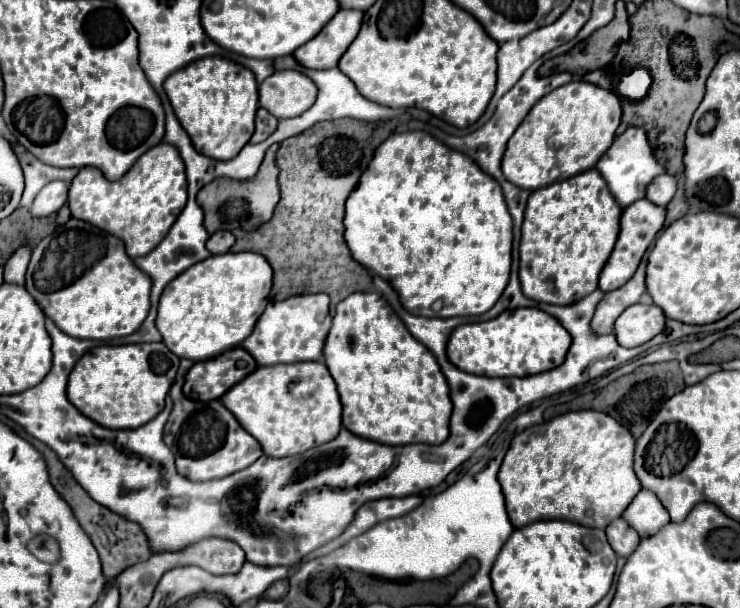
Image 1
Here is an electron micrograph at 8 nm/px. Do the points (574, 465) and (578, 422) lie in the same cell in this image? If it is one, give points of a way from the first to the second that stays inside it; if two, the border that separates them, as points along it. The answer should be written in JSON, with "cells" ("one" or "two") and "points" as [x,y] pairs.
{"cells":"one","points":[[589,455],[586,428]]}

